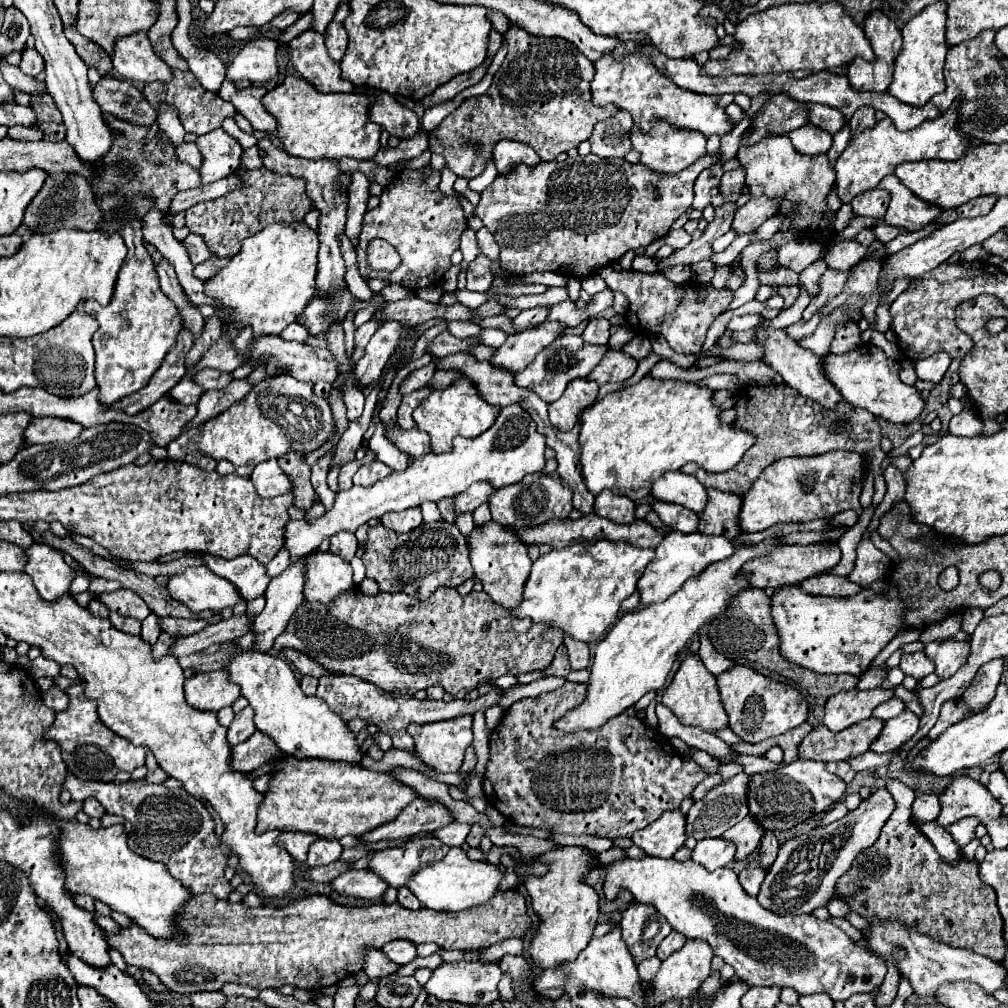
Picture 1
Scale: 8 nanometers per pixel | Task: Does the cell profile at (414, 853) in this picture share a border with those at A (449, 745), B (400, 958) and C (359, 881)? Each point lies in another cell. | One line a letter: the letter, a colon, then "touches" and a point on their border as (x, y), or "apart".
A: apart
B: apart
C: touches (379, 875)

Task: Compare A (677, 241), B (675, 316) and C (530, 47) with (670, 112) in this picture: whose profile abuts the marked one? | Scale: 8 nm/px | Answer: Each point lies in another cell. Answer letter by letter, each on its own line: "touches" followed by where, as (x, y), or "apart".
A: apart
B: apart
C: touches (591, 92)

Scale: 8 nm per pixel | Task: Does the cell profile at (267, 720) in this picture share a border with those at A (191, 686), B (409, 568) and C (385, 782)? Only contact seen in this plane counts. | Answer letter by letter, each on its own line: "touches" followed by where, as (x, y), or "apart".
A: touches (232, 680)
B: apart
C: touches (324, 758)

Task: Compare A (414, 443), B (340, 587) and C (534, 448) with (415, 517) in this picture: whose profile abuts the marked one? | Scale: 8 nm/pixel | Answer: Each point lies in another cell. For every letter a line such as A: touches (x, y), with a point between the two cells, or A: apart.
A: apart
B: apart
C: touches (398, 511)

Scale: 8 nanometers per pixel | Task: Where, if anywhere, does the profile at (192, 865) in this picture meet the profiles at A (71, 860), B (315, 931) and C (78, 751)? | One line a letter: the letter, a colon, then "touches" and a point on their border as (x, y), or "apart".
A: touches (160, 862)
B: touches (212, 894)
C: touches (88, 779)

